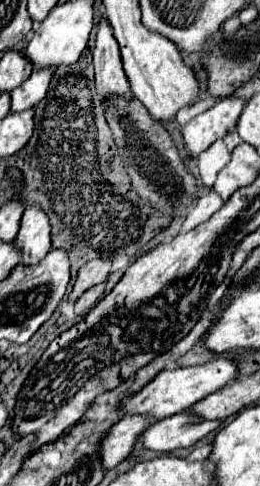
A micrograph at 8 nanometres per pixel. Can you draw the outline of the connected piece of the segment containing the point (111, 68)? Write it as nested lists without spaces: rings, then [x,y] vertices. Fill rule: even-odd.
[[[102,16],[98,24],[92,58],[96,72],[96,92],[100,94],[100,98],[106,98],[110,94],[130,94],[128,78],[122,68],[120,48],[114,40],[114,32],[106,16]]]

